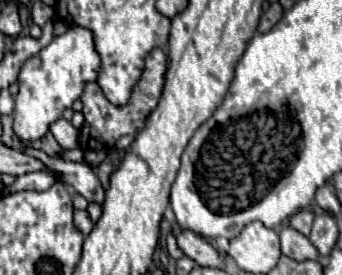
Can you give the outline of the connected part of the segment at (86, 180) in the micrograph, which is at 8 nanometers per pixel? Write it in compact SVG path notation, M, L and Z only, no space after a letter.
M37 151L41 153L41 159L43 163L47 163L55 173L61 175L63 183L71 185L77 193L81 193L89 203L99 203L103 205L103 197L105 197L105 191L99 183L99 179L95 177L95 173L91 171L91 167L87 163L71 163L71 161L63 161L63 159L51 159L47 157L43 151Z

